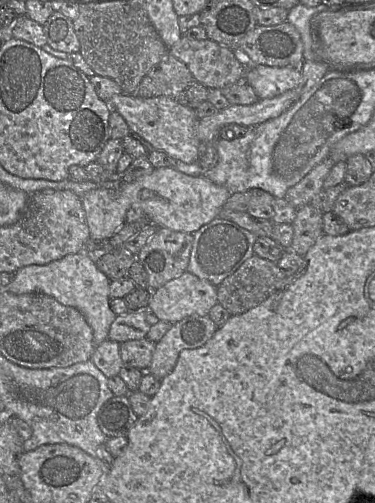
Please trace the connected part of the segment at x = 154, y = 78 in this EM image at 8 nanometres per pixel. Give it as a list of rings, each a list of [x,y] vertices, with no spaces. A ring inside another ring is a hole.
[[[168,53],[142,78],[135,95],[140,98],[165,96],[176,99],[193,82],[187,66]]]

